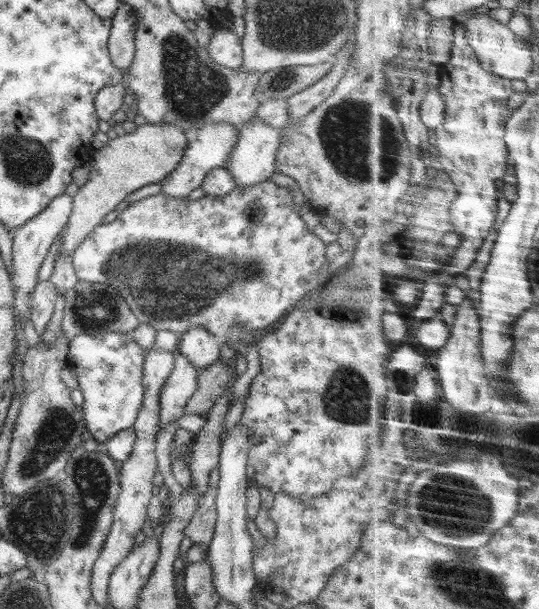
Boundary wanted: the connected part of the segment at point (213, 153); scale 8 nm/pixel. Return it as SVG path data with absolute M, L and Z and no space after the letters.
M216 122L216 124L186 131L185 139L188 149L184 151L184 157L180 161L180 165L160 182L162 193L173 199L186 198L190 192L198 189L204 183L204 179L206 179L206 175L211 169L226 165L230 152L236 145L237 138L234 125L226 124L226 122Z

